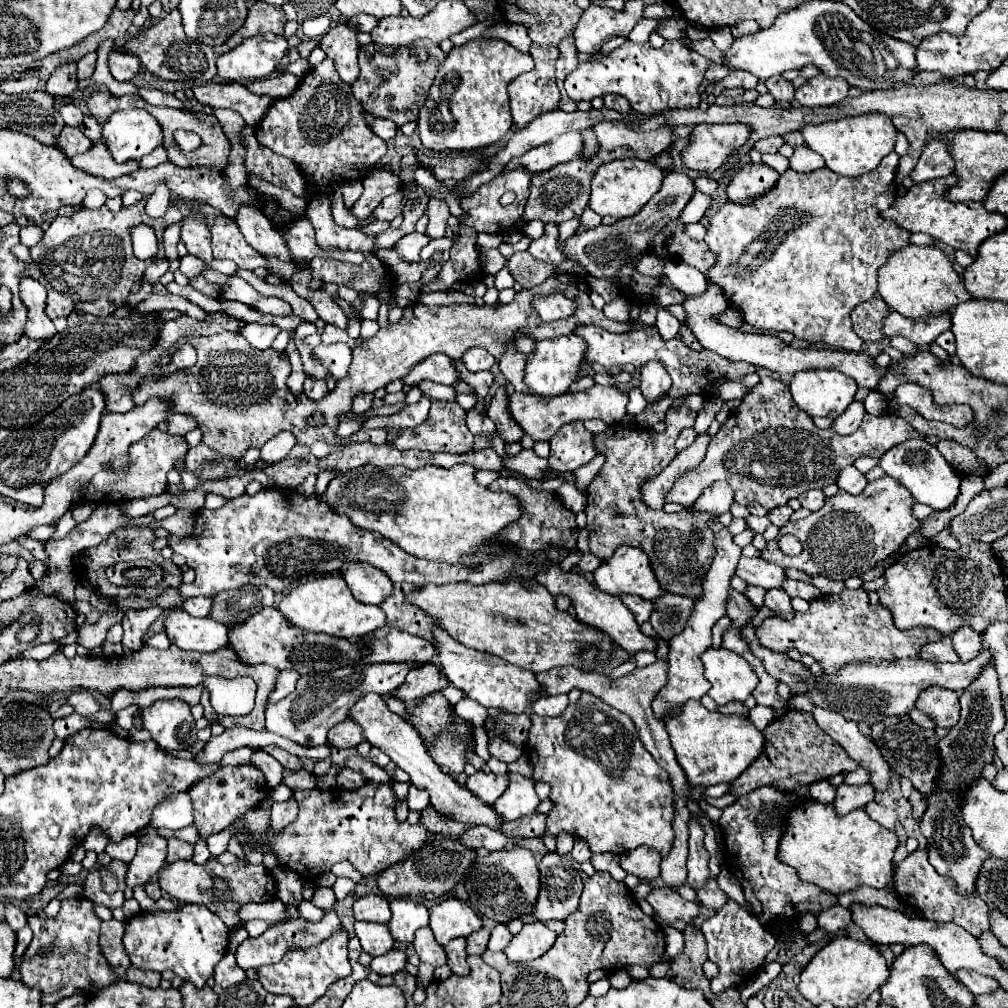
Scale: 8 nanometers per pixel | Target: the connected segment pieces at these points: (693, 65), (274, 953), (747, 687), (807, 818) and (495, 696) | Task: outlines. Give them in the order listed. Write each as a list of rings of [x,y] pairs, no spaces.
[[[626,40],[610,54],[598,52],[594,54],[594,60],[580,62],[578,68],[566,76],[564,88],[576,102],[606,94],[620,94],[638,114],[658,114],[672,108],[696,108],[700,104],[698,88],[710,64],[712,62],[708,58],[684,48],[684,44],[664,42],[664,46],[656,50],[648,42],[634,44]]]
[[[326,908],[324,910],[324,918],[320,922],[304,922],[304,920],[288,920],[288,922],[282,922],[282,924],[276,924],[276,926],[270,926],[262,936],[258,938],[246,938],[238,948],[236,948],[236,964],[242,968],[242,970],[248,970],[248,968],[260,968],[260,966],[266,966],[266,964],[274,964],[274,962],[280,962],[284,952],[292,946],[312,946],[312,944],[318,944],[318,940],[324,940],[328,938],[330,934],[334,934],[336,930],[340,928],[340,920],[336,916],[336,912],[332,908]]]
[[[708,648],[700,658],[704,662],[704,678],[712,684],[708,696],[718,706],[730,700],[744,702],[752,694],[758,678],[742,656],[726,648]]]
[[[818,800],[798,802],[786,814],[786,828],[778,846],[778,860],[796,868],[802,880],[808,880],[826,892],[844,894],[858,886],[884,888],[892,880],[892,856],[898,836],[874,822],[864,808],[846,816],[836,816],[832,804]]]
[[[432,628],[432,636],[434,636],[432,644],[438,652],[436,662],[442,666],[442,672],[448,676],[448,680],[456,688],[464,690],[464,694],[468,698],[480,702],[486,708],[496,708],[496,710],[502,710],[502,712],[522,714],[522,712],[528,710],[528,702],[536,694],[534,672],[516,668],[516,666],[508,664],[506,660],[502,660],[498,656],[484,654],[484,652],[478,652],[474,648],[468,648],[468,646],[456,642],[442,628]]]

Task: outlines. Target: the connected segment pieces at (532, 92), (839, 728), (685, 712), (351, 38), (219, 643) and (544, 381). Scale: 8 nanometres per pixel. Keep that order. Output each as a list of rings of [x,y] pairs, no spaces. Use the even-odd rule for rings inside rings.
[[[536,44],[530,46],[530,56],[534,60],[534,72],[528,72],[520,78],[516,78],[510,84],[510,112],[512,112],[512,120],[514,126],[518,130],[526,128],[534,118],[538,118],[544,112],[552,112],[558,108],[560,102],[560,94],[558,94],[558,86],[556,86],[556,78],[554,78],[554,64],[560,56],[558,48],[540,48]]]
[[[814,708],[814,720],[820,728],[824,728],[828,736],[832,736],[832,740],[836,740],[846,750],[852,760],[856,760],[862,768],[868,770],[870,784],[876,792],[888,790],[892,772],[882,760],[878,748],[858,730],[854,722],[824,708]]]
[[[688,700],[688,704],[680,708],[680,716],[670,718],[666,714],[664,722],[672,748],[678,756],[678,764],[682,766],[690,788],[708,788],[720,782],[728,784],[736,780],[764,752],[766,738],[748,716],[710,712],[700,704],[700,700]]]
[[[348,24],[334,26],[328,34],[322,36],[320,48],[334,62],[336,72],[346,84],[354,84],[360,68],[358,68],[358,42],[356,28]]]
[[[170,608],[164,616],[164,632],[182,650],[214,652],[228,646],[228,626],[214,618],[196,618],[182,608]]]
[[[576,334],[536,342],[536,350],[530,354],[526,362],[524,382],[528,384],[530,392],[538,396],[560,396],[578,378],[582,362],[584,362],[584,354],[586,354],[586,342],[580,340],[580,336]]]

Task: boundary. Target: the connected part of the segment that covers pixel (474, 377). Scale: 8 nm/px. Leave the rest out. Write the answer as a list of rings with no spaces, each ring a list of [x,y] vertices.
[[[452,360],[452,362],[454,362],[454,368],[456,368],[460,380],[462,380],[464,384],[468,384],[468,386],[476,392],[476,396],[480,398],[478,404],[476,404],[476,408],[478,408],[480,412],[484,412],[484,398],[488,396],[488,388],[490,388],[494,376],[492,376],[488,370],[486,370],[486,372],[476,372],[476,374],[472,374],[472,372],[466,370],[466,366],[464,366],[460,360]]]

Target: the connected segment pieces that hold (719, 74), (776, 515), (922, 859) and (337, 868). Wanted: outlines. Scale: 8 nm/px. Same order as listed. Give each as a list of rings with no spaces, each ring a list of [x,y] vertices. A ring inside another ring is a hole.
[[[712,64],[710,70],[708,70],[708,74],[706,74],[706,80],[708,80],[708,84],[712,86],[712,84],[720,82],[720,80],[726,78],[726,76],[728,76],[728,68],[724,68],[724,66],[720,66],[720,64]]]
[[[780,506],[780,508],[774,508],[768,512],[768,518],[774,526],[784,526],[788,522],[788,506]]]
[[[916,850],[900,862],[900,868],[898,868],[898,874],[894,880],[894,888],[896,888],[898,898],[904,904],[918,908],[926,920],[958,924],[972,936],[980,936],[980,932],[990,930],[990,922],[988,922],[990,906],[980,896],[956,896],[952,892],[952,880],[948,880],[948,876],[940,876],[932,868],[932,864],[928,862],[926,850]]]
[[[338,862],[338,864],[334,864],[334,868],[332,868],[332,872],[336,874],[336,876],[348,876],[348,878],[352,878],[354,882],[360,882],[364,876],[350,864],[350,862]]]

